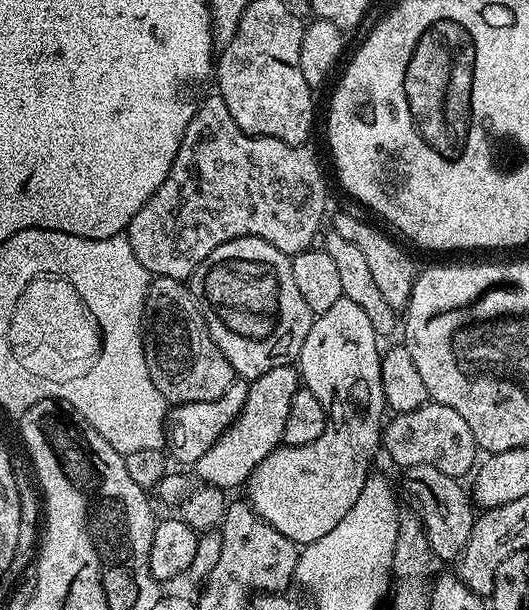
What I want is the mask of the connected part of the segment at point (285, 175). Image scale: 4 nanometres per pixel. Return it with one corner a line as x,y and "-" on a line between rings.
208,94
201,99
194,118
186,124
182,146
178,146
174,162
168,165
166,182
162,182
146,206
134,214
126,235
134,250
134,258
142,262
149,274
188,282
196,267
206,262
218,246
238,238
262,238
291,258
317,243
323,220
324,172
312,146
246,134
238,122
234,122
219,94

